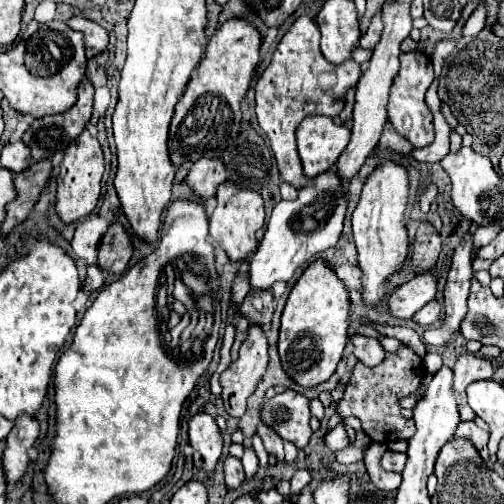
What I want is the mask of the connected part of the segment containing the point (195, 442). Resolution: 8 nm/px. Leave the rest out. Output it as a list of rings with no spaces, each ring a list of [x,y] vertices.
[[[198,413],[188,421],[190,445],[194,449],[194,465],[206,475],[214,475],[222,453],[222,435],[212,415]]]

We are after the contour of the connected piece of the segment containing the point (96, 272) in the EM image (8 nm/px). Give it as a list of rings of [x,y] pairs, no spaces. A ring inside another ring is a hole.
[[[88,265],[88,273],[86,273],[86,281],[84,281],[84,293],[90,297],[94,291],[98,291],[104,285],[106,273],[98,267],[98,265]]]

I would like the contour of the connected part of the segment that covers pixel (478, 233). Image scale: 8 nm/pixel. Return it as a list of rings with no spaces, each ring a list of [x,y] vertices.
[[[490,223],[490,225],[486,225],[486,227],[478,227],[476,231],[474,231],[474,237],[472,237],[472,241],[474,241],[474,249],[478,251],[478,249],[482,249],[484,245],[488,245],[498,233],[500,233],[500,225],[496,225],[496,223]]]

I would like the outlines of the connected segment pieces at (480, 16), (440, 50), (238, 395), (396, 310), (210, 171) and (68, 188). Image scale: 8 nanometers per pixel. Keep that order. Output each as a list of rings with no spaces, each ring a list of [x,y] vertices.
[[[478,3],[474,13],[470,15],[470,19],[466,21],[466,27],[464,27],[464,35],[470,35],[470,37],[476,37],[486,25],[486,3]]]
[[[444,39],[436,43],[436,51],[434,51],[434,57],[432,57],[432,65],[436,78],[441,76],[442,63],[448,57],[448,53],[452,53],[452,49],[454,49],[454,45],[444,45]]]
[[[250,325],[250,327],[248,327],[248,337],[246,337],[246,341],[244,341],[242,347],[240,347],[240,357],[238,357],[238,361],[230,363],[228,369],[220,375],[222,403],[224,403],[224,407],[226,407],[226,411],[228,411],[230,417],[240,419],[240,417],[244,415],[244,411],[246,411],[246,399],[254,393],[256,383],[260,381],[260,377],[264,375],[264,371],[266,371],[266,367],[268,367],[270,357],[268,357],[266,331],[268,331],[268,327],[260,329],[260,325]]]
[[[430,269],[422,275],[416,275],[408,283],[400,285],[390,297],[388,297],[388,307],[396,317],[408,319],[412,317],[418,309],[422,309],[426,303],[436,299],[436,285],[438,277],[434,275],[436,271]]]
[[[210,157],[210,159],[198,159],[190,173],[188,173],[188,185],[202,197],[208,199],[212,195],[216,195],[216,189],[220,183],[226,181],[226,169],[220,163],[218,157]]]
[[[84,131],[76,141],[72,141],[66,149],[64,161],[60,165],[58,175],[58,191],[56,191],[56,213],[64,225],[72,225],[74,221],[88,217],[100,197],[100,181],[104,175],[104,157],[98,139],[92,139],[88,131]]]

